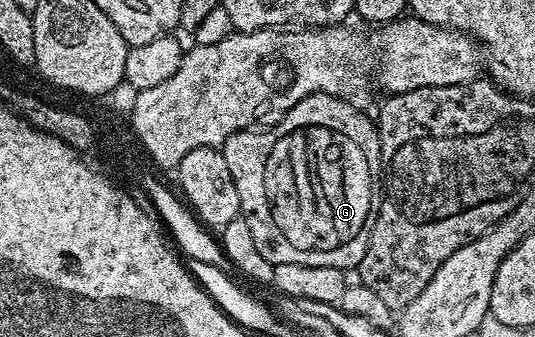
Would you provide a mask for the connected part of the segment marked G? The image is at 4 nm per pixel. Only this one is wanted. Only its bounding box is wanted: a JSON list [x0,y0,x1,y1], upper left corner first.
[221,94,384,270]

